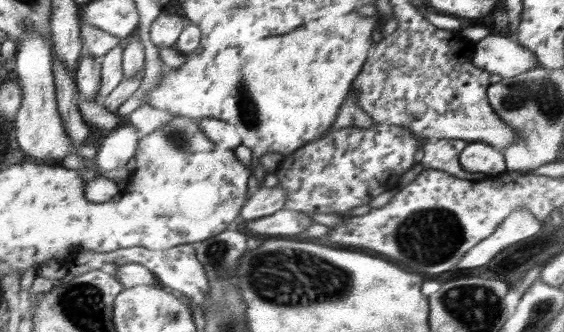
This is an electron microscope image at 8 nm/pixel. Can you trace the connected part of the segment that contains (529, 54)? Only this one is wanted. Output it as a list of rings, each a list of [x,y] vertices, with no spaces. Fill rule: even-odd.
[[[492,32],[477,43],[474,51],[474,66],[503,78],[520,75],[539,65],[534,52],[522,46],[515,35]]]

